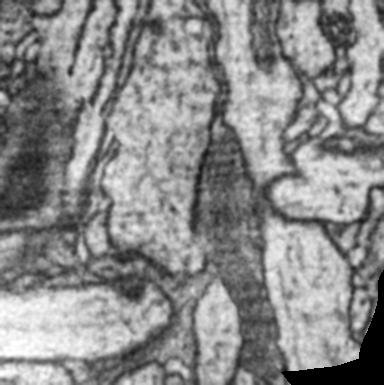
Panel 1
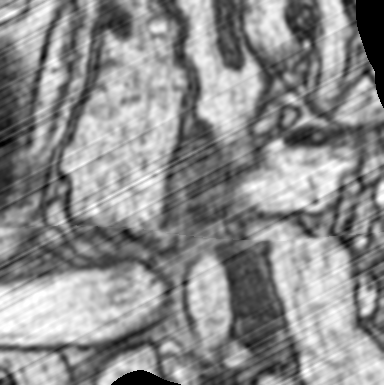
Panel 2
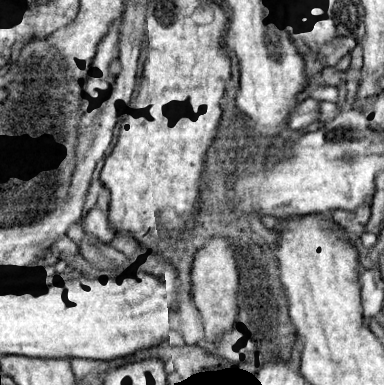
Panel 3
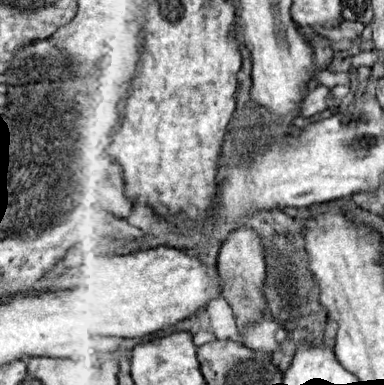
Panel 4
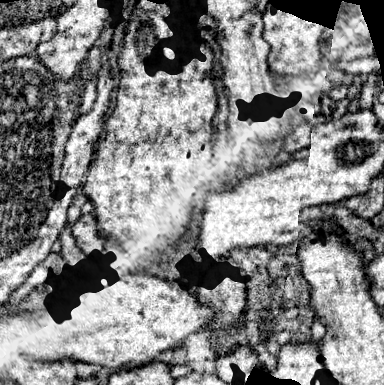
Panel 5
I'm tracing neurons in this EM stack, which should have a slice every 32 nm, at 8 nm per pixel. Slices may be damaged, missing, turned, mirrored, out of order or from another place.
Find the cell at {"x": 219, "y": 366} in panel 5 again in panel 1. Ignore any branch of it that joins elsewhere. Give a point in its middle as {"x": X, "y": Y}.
{"x": 245, "y": 384}

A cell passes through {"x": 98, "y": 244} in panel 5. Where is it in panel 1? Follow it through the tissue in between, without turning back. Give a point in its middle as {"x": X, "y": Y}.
{"x": 99, "y": 244}

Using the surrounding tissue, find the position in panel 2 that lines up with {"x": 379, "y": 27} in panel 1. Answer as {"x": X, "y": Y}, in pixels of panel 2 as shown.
{"x": 344, "y": 16}

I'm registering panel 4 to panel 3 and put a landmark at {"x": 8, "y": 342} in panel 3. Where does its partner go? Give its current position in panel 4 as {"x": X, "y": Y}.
{"x": 33, "y": 346}

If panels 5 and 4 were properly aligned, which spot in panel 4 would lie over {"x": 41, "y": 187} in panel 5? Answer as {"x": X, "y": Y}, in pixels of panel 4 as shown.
{"x": 71, "y": 169}

